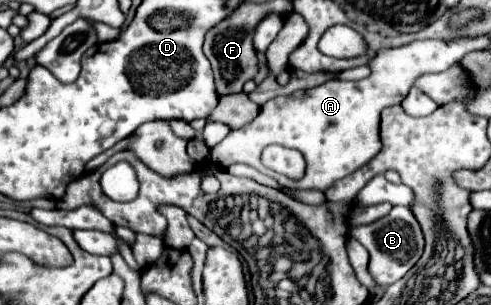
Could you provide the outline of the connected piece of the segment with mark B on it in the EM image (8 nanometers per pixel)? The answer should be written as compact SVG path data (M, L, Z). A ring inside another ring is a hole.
M393 207L387 217L375 221L375 223L349 227L349 235L353 235L353 239L357 239L363 247L367 247L367 251L371 255L369 273L383 287L399 281L419 261L419 257L423 253L421 227L407 207Z

